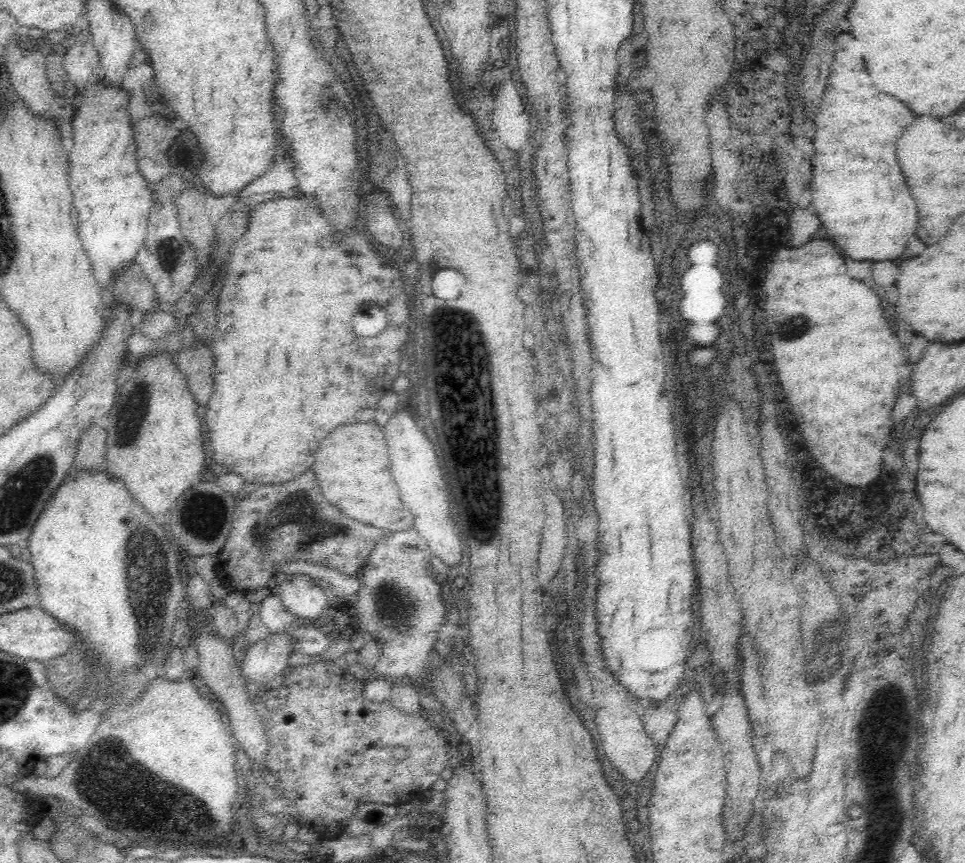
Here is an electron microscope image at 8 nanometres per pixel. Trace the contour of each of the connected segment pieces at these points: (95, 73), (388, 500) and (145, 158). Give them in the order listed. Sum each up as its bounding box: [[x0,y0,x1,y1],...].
[[63,41,101,94],[312,423,414,532],[133,114,180,185]]

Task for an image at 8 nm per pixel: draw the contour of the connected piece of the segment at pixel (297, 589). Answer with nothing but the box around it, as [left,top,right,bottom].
[274,575,327,624]

